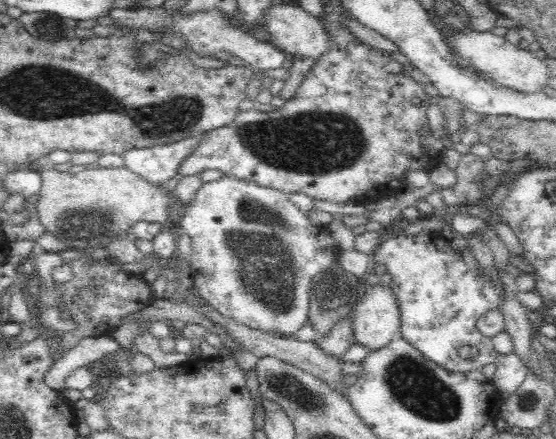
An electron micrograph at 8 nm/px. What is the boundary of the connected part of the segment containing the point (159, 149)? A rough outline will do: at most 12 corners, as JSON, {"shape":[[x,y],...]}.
{"shape":[[199,134],[153,147],[129,148],[125,167],[164,185]]}

